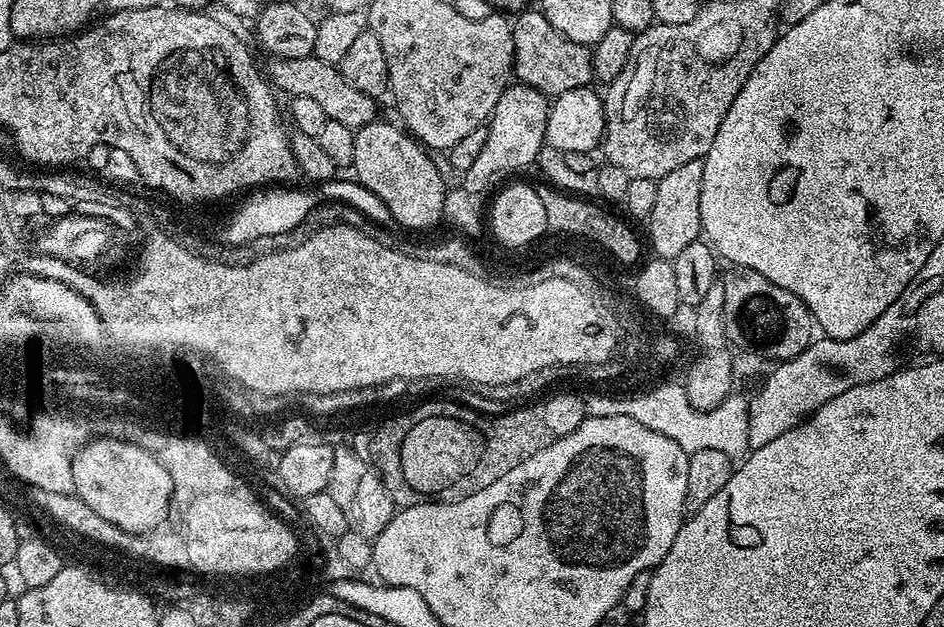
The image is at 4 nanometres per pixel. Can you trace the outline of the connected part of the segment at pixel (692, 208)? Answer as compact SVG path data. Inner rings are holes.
M703 160L686 162L670 170L662 179L656 181L658 195L654 201L654 210L650 210L646 221L648 240L657 257L672 261L675 256L682 254L690 242L694 242L702 232L700 226L700 194L702 192Z

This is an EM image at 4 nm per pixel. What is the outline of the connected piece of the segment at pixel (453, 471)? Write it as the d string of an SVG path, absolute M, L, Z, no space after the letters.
M425 418L413 426L401 444L401 470L406 482L419 494L440 494L471 472L480 456L481 435L469 424L454 418Z

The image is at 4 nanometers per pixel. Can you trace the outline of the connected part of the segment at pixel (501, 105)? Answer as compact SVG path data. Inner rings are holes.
M519 82L513 83L513 85L507 85L504 92L499 96L499 100L495 104L495 110L492 111L486 126L483 149L479 151L478 158L475 159L470 169L461 175L460 186L470 193L483 195L483 191L491 186L491 179L495 174L518 170L528 165L531 167L537 161L539 152L546 144L545 126L549 106L547 97L543 92L536 91L532 87L526 87Z

